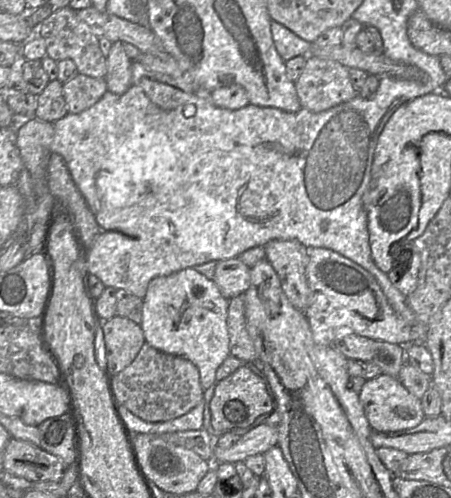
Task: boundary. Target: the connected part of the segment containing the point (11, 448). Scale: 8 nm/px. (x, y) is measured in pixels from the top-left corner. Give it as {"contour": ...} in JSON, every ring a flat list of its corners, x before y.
{"contour":[[11,438,3,454,3,471,29,481,59,482,66,469,58,457,40,447]]}

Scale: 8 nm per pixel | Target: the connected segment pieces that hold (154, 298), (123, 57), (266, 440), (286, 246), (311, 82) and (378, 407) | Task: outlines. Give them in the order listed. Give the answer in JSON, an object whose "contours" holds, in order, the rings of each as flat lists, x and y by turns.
{"contours":[[[194,268,152,279,143,298,141,328,146,342,161,352,184,357,195,364,204,391,214,383,217,369,231,355,227,326,229,302,213,280]],[[112,43,109,54,106,57,107,72,104,78,107,91,118,95,125,93,133,85,132,60,127,56,122,43]],[[271,415,265,423,249,429,239,440,229,448,216,444,213,452,212,465,244,461,255,454,264,454,278,443,278,428,271,425]],[[272,240,264,249,265,259,276,271,288,300,304,312,310,295,306,277,307,248,297,240]],[[306,55,306,64,299,78,294,82,299,101,303,108,312,112,322,112,358,94,349,78,349,68,341,63,321,57]],[[381,374,366,380,359,392,359,399,372,430,379,432,397,432,419,425,426,417,421,399,411,394,397,377]]]}

